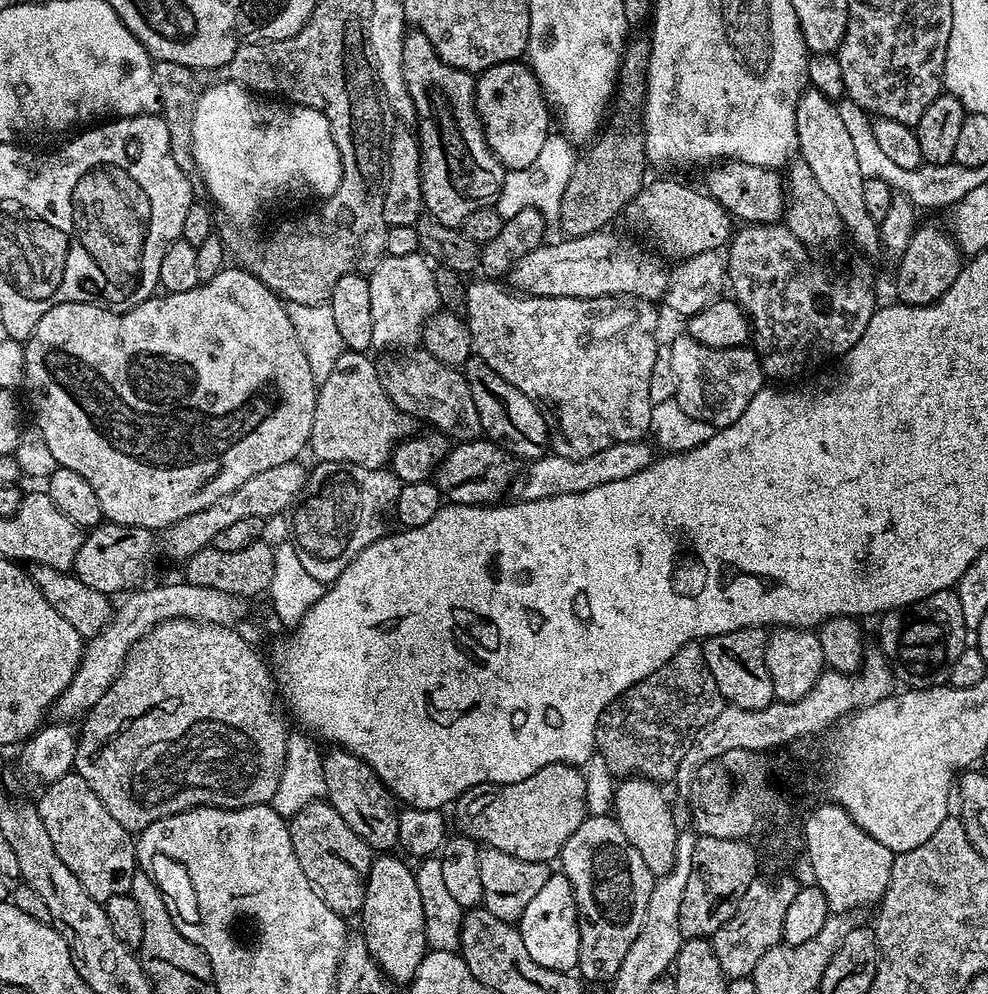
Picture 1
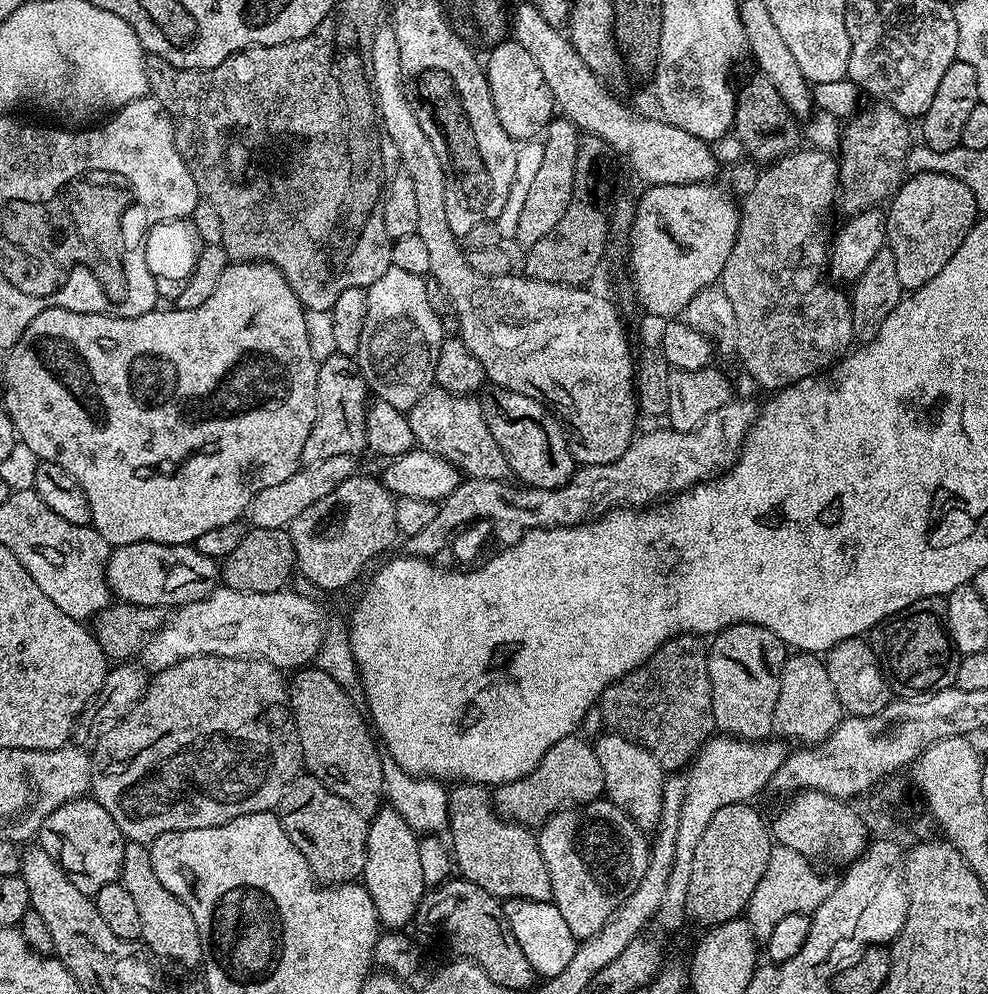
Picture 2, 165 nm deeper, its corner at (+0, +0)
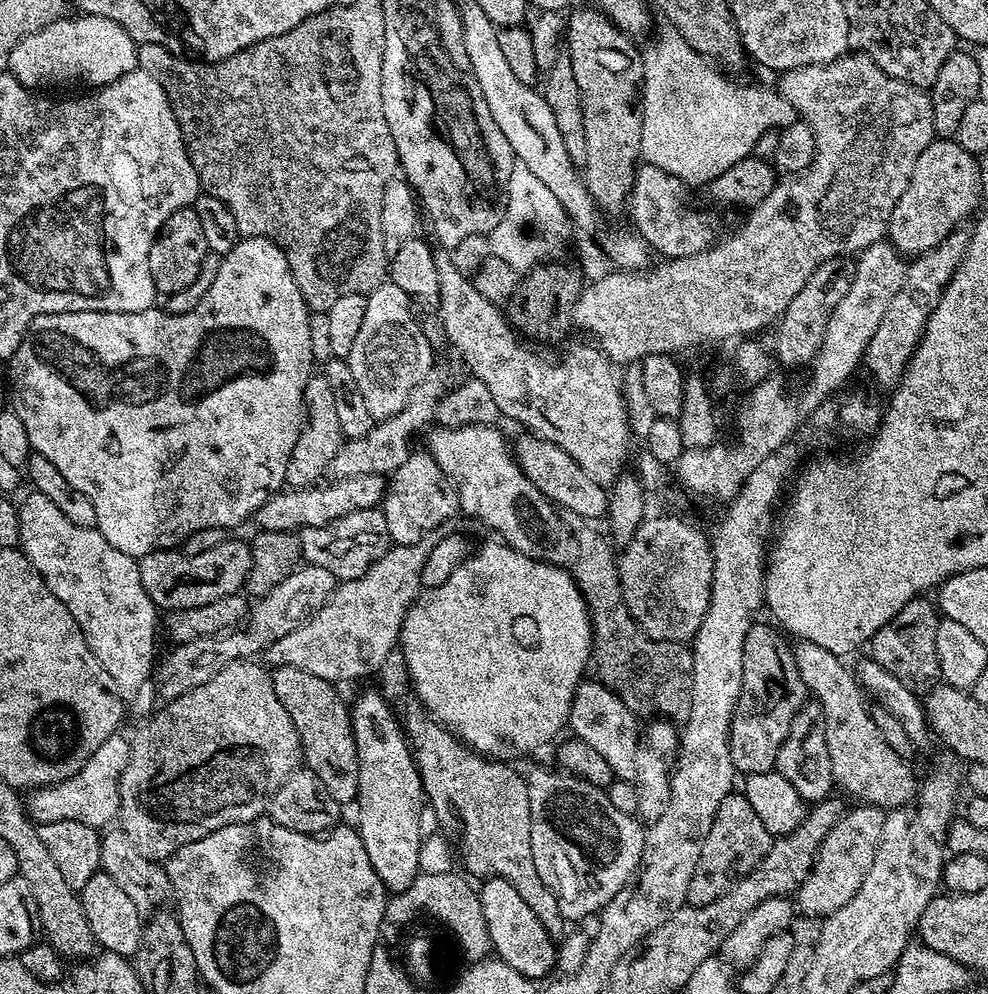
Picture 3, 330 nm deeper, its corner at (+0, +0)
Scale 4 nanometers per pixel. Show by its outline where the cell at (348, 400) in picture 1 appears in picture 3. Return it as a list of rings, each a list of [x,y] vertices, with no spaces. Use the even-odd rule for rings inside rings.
[[[314,374],[306,382],[304,411],[306,413],[304,429],[298,434],[298,442],[294,442],[294,454],[290,454],[290,462],[286,462],[284,482],[289,489],[313,487],[323,477],[320,475],[331,469],[334,454],[338,454],[338,450],[345,441],[342,426],[338,426],[338,409],[334,406],[334,390],[323,374]]]

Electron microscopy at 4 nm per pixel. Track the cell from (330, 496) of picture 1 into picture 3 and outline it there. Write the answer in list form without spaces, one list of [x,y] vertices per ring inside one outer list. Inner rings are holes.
[[[379,507],[354,510],[354,514],[346,514],[346,518],[338,518],[326,526],[301,528],[298,535],[301,557],[309,564],[322,566],[322,570],[330,570],[340,582],[356,580],[390,547],[386,518]]]

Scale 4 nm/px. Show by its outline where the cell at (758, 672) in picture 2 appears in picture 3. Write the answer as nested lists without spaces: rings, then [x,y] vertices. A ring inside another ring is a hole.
[[[753,623],[744,639],[742,686],[732,725],[728,728],[730,758],[740,774],[762,774],[775,769],[778,750],[782,742],[786,742],[794,718],[806,703],[806,689],[793,658],[793,647],[784,642],[779,627],[760,623]]]

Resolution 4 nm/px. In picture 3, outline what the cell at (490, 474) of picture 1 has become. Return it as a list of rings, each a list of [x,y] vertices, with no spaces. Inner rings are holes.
[[[358,474],[355,478],[342,478],[341,480],[332,478],[329,481],[329,484],[320,482],[310,488],[294,488],[277,492],[256,512],[254,524],[257,525],[255,527],[262,532],[296,532],[301,528],[326,526],[338,518],[346,518],[346,514],[354,514],[354,510],[370,510],[377,507],[384,499],[386,480],[378,474]]]

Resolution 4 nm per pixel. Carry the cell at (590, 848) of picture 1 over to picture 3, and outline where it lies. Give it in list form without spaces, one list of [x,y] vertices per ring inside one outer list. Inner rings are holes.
[[[536,768],[526,776],[534,866],[558,898],[565,921],[584,920],[599,914],[635,877],[644,853],[645,829],[632,812],[623,812],[603,787],[552,768]]]

